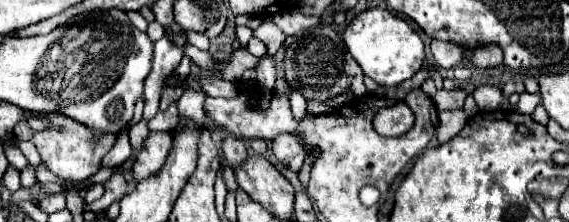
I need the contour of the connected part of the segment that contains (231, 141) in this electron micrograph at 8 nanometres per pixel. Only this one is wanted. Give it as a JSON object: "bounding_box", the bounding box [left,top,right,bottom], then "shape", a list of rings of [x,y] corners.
{"bounding_box":[221,134,249,166],"shape":[[[231,134],[223,138],[221,148],[223,148],[223,156],[229,160],[231,166],[239,166],[245,160],[245,156],[249,156],[245,140],[241,140],[237,136],[231,136]]]}

